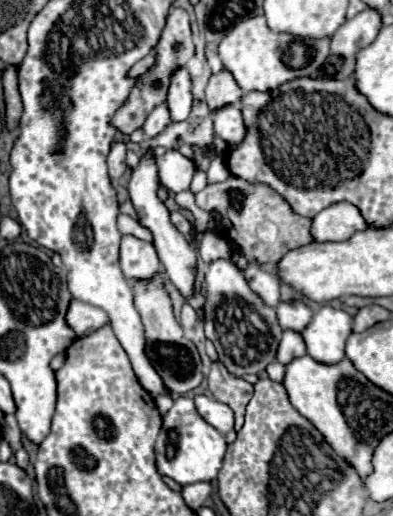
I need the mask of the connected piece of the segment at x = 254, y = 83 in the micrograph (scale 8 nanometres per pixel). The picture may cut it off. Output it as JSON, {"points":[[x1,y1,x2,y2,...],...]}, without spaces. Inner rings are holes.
{"points":[[254,16,238,22,220,42,218,52,222,56,224,68,234,76,242,92,266,92,274,90,294,78,310,76,314,70,318,70,324,60,330,56,330,40,310,40,310,38,298,38,292,34,276,34,266,26,264,16]]}

